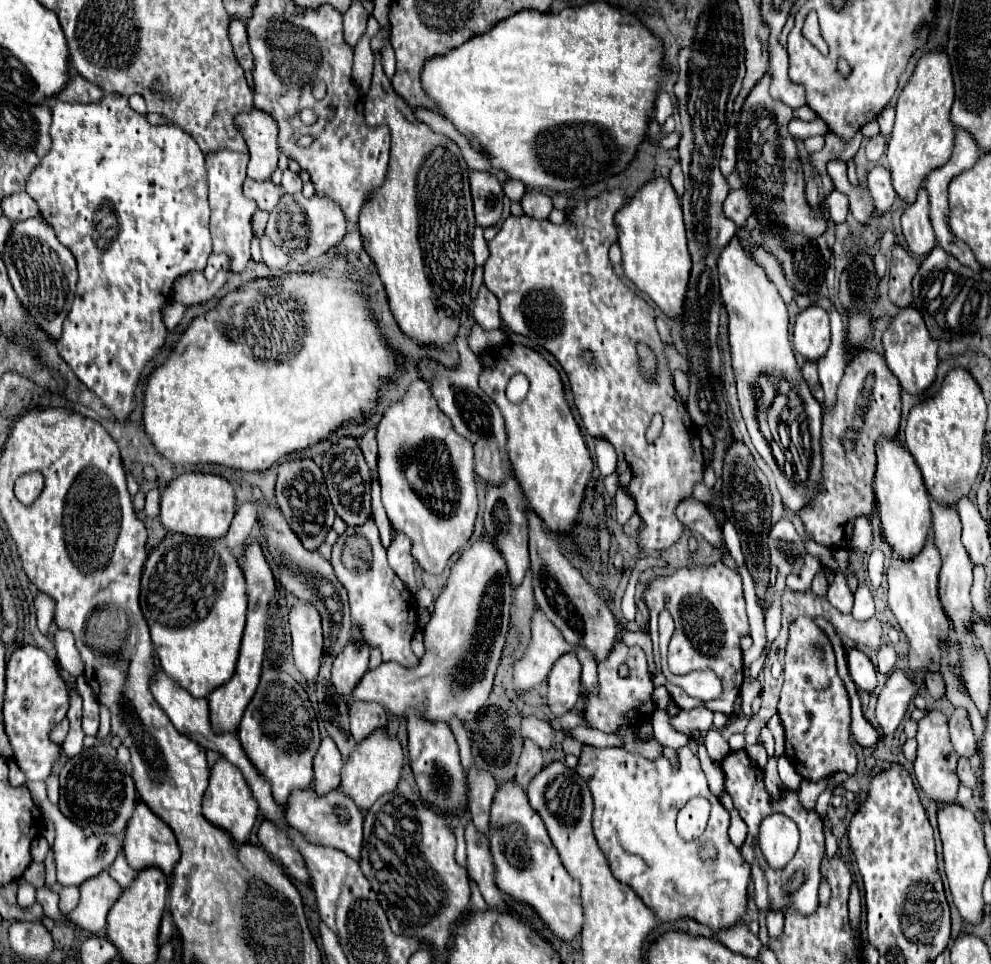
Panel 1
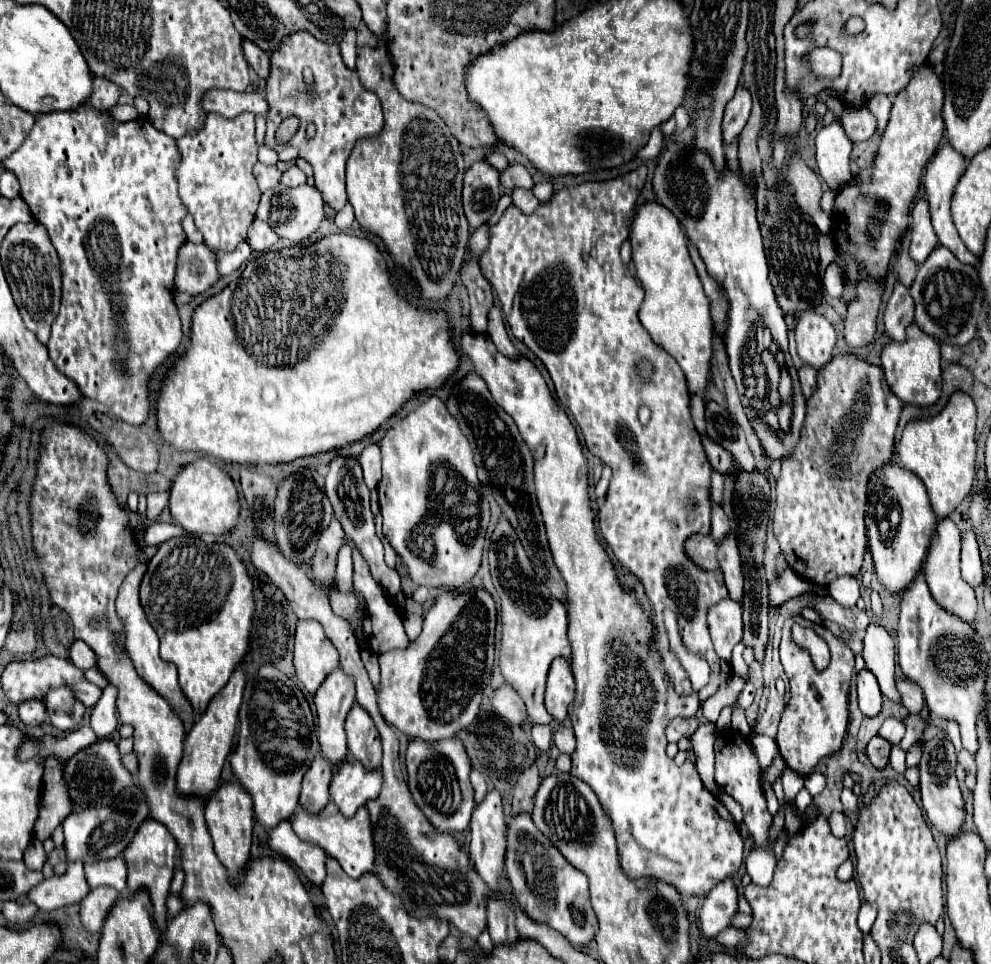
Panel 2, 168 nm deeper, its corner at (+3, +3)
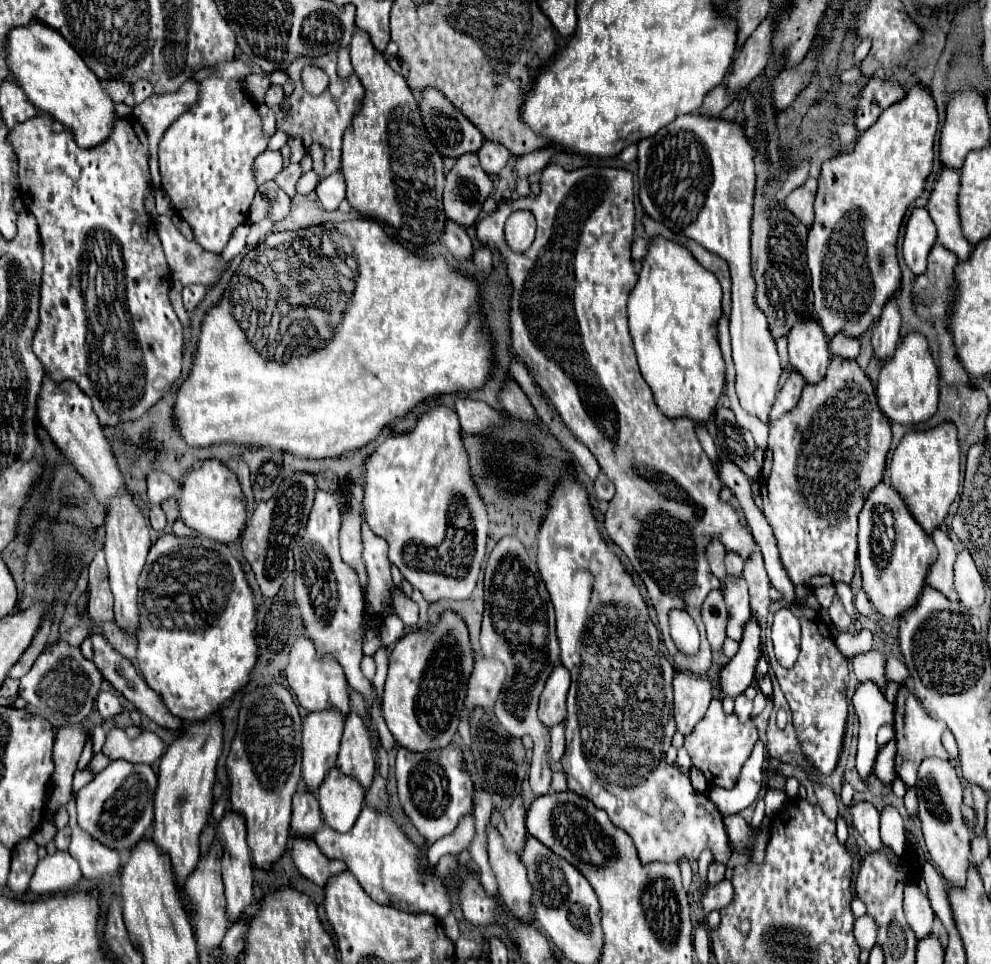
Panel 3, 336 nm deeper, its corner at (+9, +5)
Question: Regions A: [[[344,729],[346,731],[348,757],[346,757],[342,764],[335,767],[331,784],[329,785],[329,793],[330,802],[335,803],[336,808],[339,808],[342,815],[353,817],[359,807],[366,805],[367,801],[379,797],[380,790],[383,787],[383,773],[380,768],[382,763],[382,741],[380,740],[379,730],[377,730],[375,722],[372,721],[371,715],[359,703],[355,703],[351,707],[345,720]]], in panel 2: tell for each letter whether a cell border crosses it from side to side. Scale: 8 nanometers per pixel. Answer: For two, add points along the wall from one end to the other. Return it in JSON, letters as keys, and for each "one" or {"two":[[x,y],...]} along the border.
{"A":{"two":[[348,754],[350,753],[368,770],[370,768],[379,768]]}}

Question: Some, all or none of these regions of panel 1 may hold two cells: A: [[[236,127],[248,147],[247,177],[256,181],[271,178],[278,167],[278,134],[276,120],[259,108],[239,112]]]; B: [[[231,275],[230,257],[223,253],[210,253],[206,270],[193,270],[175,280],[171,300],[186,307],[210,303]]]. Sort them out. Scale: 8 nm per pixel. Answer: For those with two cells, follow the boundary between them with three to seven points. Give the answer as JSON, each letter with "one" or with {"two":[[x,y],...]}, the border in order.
{"A":"one","B":{"two":[[203,271],[203,274],[210,280],[220,270],[224,270],[230,275]]}}

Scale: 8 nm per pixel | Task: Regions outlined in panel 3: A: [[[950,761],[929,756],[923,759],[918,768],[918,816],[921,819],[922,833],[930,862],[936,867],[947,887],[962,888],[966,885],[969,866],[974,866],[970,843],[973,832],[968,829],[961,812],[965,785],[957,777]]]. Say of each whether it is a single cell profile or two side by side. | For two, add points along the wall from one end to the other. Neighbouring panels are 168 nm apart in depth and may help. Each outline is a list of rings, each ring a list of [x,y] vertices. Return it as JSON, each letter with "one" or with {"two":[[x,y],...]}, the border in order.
{"A":"one"}

